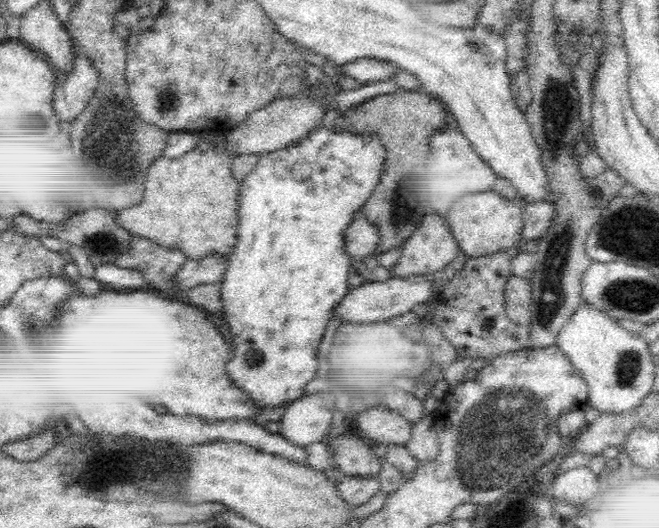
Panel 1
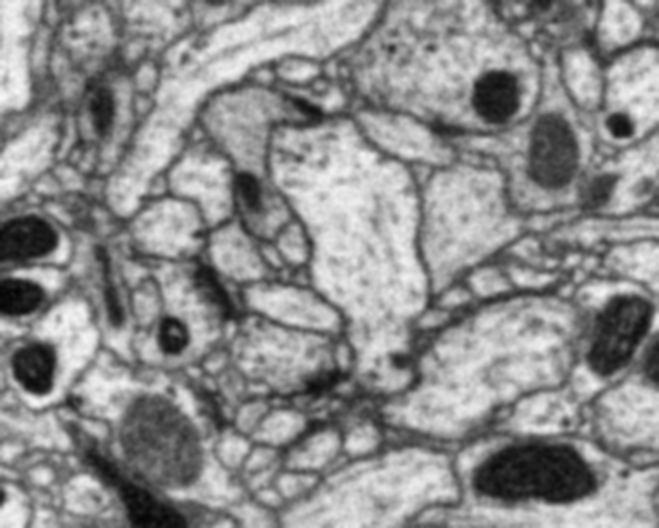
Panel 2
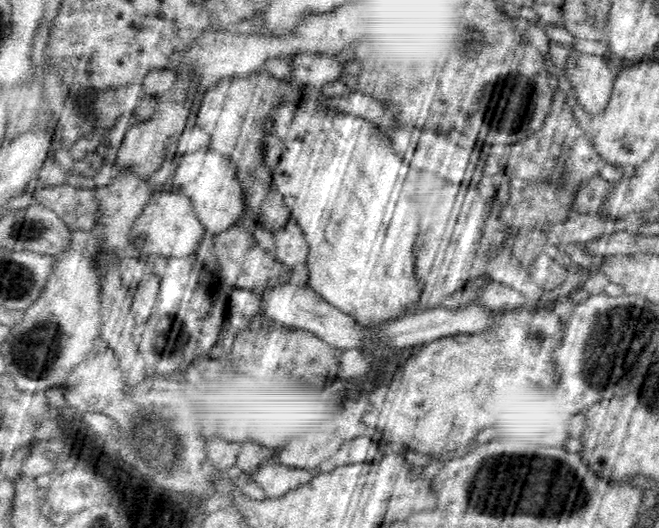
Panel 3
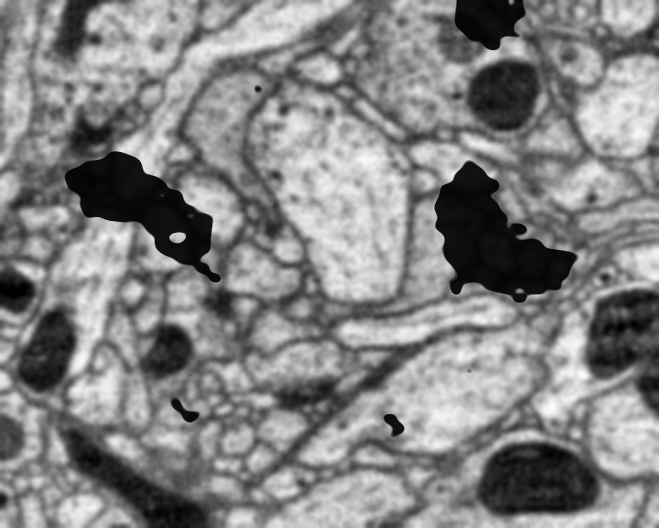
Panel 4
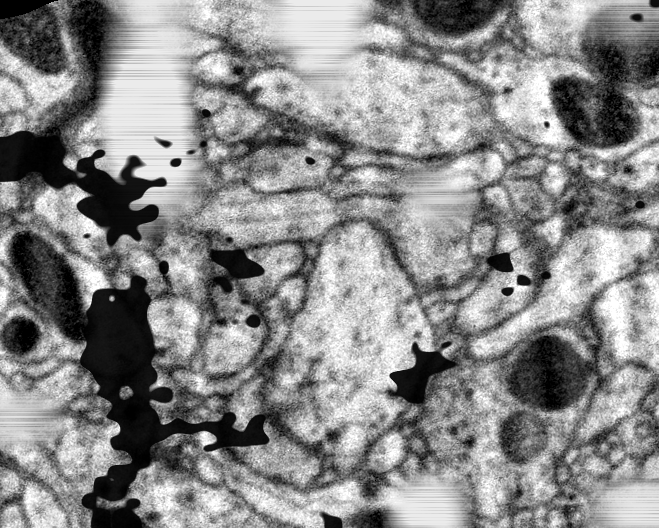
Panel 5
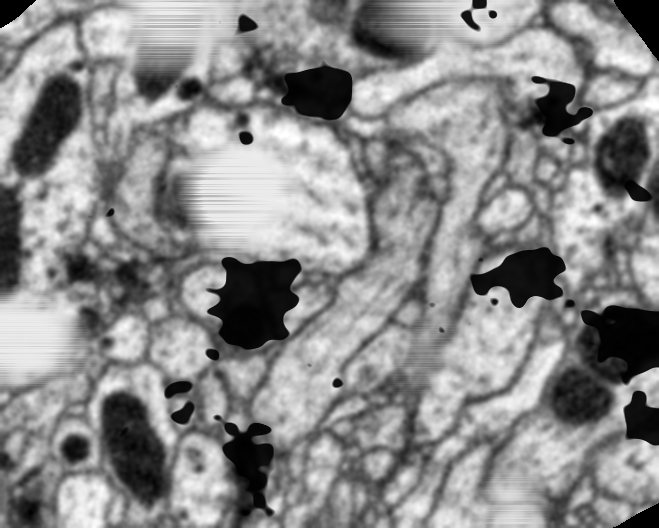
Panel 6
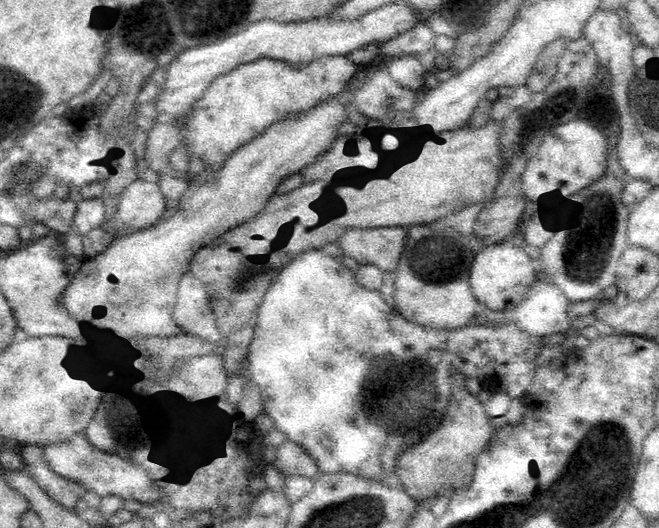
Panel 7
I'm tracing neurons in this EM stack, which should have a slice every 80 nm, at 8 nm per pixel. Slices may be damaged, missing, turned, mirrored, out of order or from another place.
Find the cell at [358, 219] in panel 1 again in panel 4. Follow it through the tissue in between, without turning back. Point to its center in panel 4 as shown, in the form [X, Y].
[287, 248]

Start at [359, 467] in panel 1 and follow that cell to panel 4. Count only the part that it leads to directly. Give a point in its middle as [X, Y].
[462, 383]

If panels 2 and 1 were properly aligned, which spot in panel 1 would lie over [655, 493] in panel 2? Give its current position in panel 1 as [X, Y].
[3, 493]

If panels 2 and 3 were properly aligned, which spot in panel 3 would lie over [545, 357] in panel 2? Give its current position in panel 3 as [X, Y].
[540, 367]

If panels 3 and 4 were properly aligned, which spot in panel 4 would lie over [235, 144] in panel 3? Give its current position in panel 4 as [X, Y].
[230, 148]

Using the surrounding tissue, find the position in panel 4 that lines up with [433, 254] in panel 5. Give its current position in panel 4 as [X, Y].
[432, 243]

